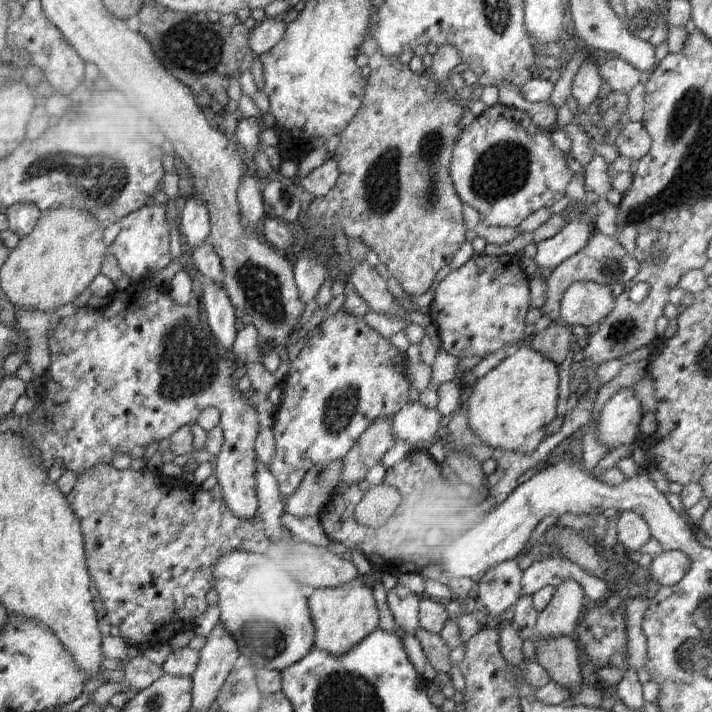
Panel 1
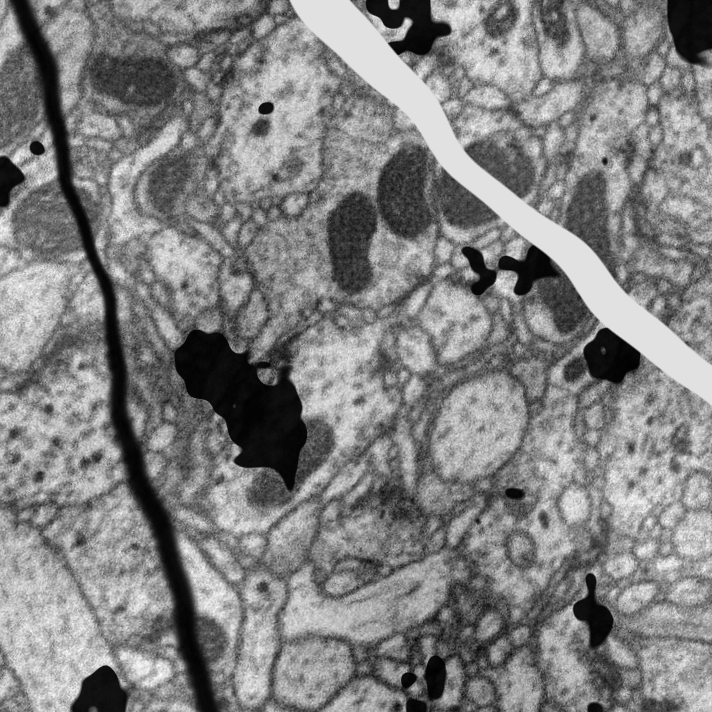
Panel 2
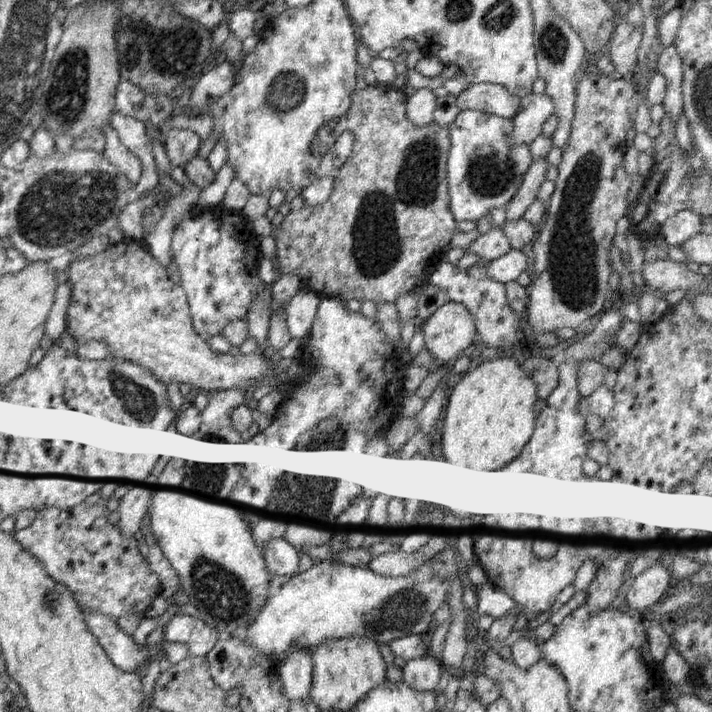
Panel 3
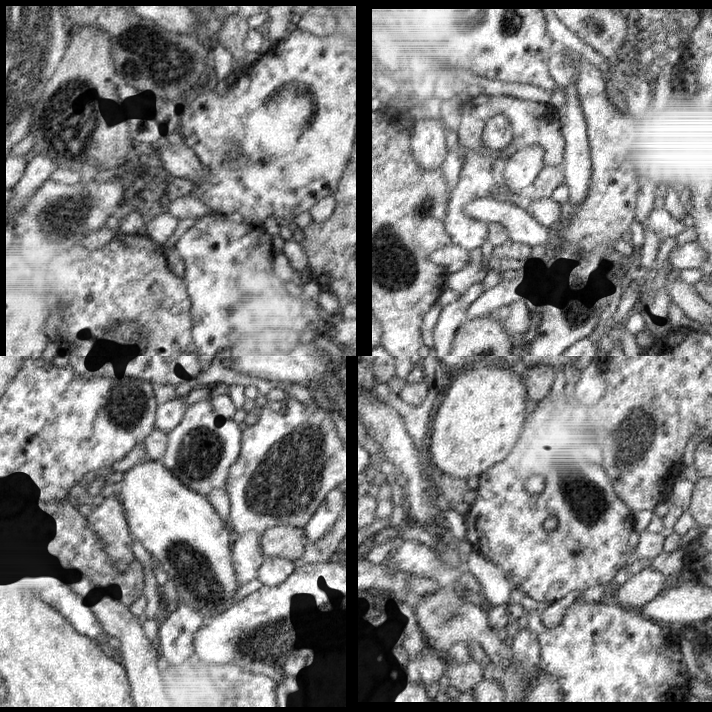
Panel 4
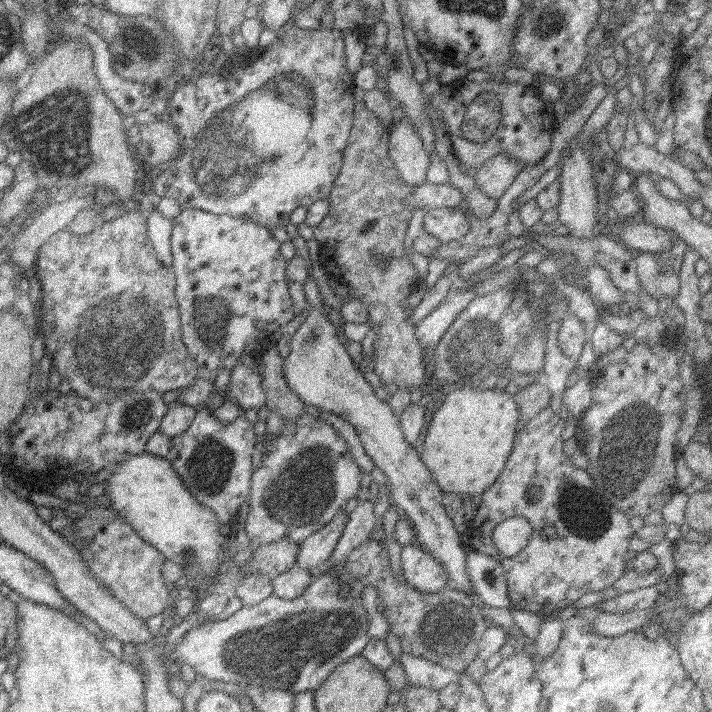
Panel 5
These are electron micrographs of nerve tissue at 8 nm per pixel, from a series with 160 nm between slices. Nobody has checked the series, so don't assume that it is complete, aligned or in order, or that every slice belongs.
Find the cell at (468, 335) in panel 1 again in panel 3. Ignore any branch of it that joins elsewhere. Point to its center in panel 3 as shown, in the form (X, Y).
(498, 326)

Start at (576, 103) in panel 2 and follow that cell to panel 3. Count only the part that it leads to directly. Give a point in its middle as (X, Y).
(528, 124)

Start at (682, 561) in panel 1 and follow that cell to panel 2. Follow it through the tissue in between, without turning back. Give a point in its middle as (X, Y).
(635, 599)

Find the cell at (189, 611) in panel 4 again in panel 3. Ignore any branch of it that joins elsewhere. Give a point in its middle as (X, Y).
(200, 639)

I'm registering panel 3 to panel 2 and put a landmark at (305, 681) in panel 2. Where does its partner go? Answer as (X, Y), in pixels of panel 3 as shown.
(339, 663)

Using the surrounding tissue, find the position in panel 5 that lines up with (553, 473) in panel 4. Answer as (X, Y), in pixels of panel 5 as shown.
(552, 484)

